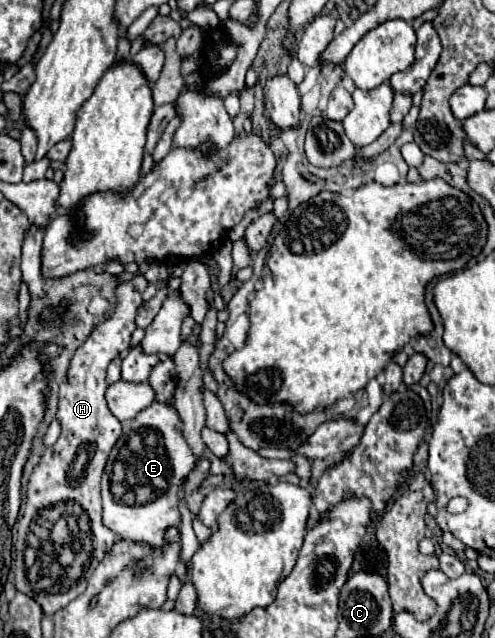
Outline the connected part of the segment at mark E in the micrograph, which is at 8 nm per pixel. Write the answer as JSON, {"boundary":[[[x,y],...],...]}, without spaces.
{"boundary":[[[153,404],[137,418],[123,422],[123,434],[113,446],[101,480],[103,524],[119,538],[161,546],[169,526],[181,524],[177,508],[177,486],[195,468],[175,406]]]}

